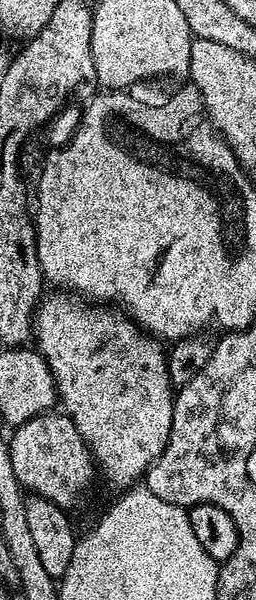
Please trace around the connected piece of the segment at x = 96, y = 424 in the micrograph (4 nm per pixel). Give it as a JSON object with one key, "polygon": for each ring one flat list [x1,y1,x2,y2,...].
{"polygon":[[63,291,40,300,35,311,33,341,49,363,58,400,91,449,98,472,102,476,104,473,113,484,123,485,119,487,134,486,161,451,165,451,173,427,175,393,167,370,169,353,164,342,140,329,122,308,88,303]]}

